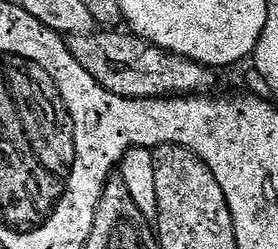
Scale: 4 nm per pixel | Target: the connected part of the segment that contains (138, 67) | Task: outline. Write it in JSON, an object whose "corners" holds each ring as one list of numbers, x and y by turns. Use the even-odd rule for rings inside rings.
{"corners":[[97,30,67,37,68,49,78,58,78,66,106,90,124,97,125,101,163,100,165,96,198,96,213,91,217,76,213,69,141,40,131,31,116,31,120,30]]}

